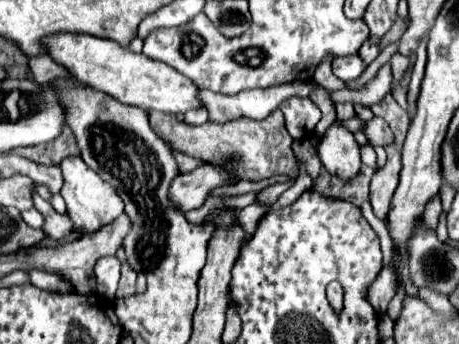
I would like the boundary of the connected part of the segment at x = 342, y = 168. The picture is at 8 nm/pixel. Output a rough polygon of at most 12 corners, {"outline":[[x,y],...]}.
{"outline":[[335,120],[317,146],[325,170],[343,180],[361,168],[359,144]]}

